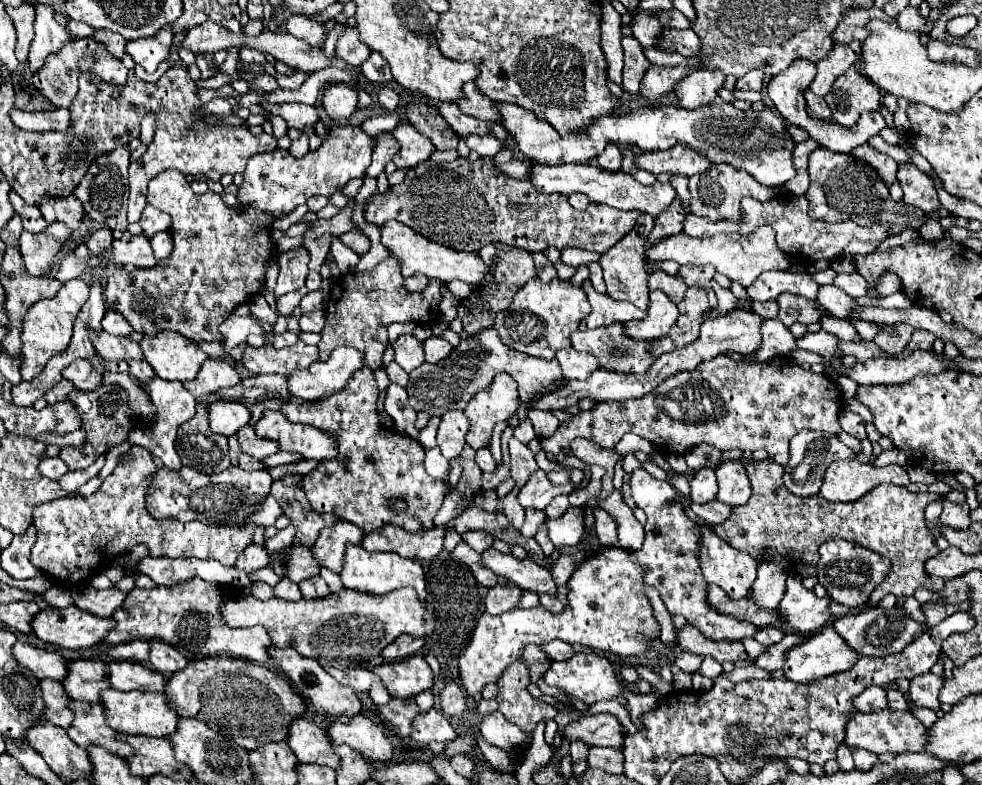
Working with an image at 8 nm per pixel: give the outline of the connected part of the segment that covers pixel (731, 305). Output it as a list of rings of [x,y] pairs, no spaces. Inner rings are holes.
[[[717,285],[717,287],[713,287],[713,291],[715,291],[715,295],[717,295],[717,299],[719,299],[719,305],[717,305],[717,309],[709,311],[709,315],[705,315],[703,321],[715,319],[715,317],[723,317],[725,313],[731,313],[733,309],[739,309],[739,299],[737,299],[729,289],[721,289],[721,287]]]

